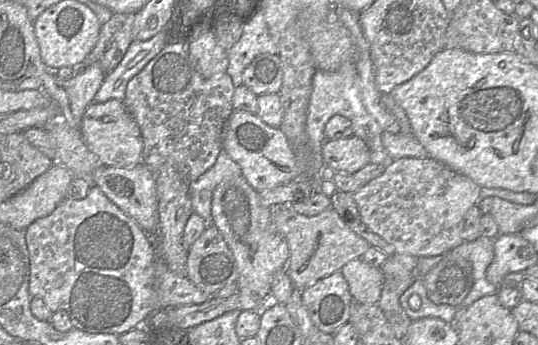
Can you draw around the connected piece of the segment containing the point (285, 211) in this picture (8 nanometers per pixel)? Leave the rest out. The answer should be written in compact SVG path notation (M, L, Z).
M282 204L270 206L270 213L277 232L288 244L289 258L285 270L294 287L299 289L339 271L347 262L361 258L370 247L365 239L345 224L333 208L307 217L295 212L291 204Z

